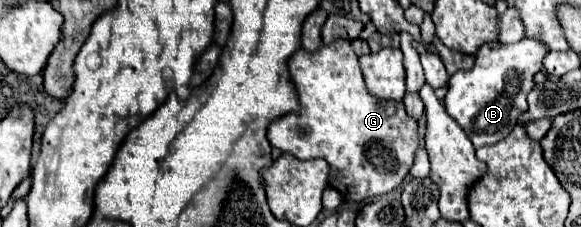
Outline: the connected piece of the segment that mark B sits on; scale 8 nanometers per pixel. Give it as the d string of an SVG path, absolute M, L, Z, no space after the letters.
M523 38L517 44L485 44L477 52L473 70L457 72L449 78L445 108L465 130L475 148L495 144L513 130L517 116L527 110L525 98L533 88L533 76L541 70L547 52L547 46L533 38Z

